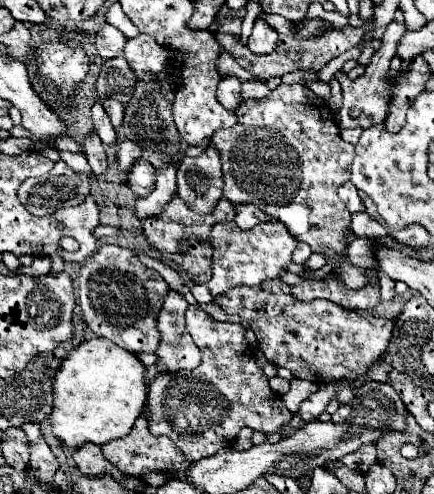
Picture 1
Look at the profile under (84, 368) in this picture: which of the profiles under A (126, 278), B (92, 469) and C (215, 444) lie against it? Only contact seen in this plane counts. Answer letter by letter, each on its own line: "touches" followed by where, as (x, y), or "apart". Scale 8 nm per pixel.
A: touches (115, 343)
B: touches (88, 443)
C: touches (146, 398)

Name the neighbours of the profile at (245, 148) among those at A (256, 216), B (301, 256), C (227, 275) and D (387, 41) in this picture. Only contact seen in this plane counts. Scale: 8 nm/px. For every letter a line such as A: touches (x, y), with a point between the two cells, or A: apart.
A: touches (256, 206)
B: touches (307, 244)
C: touches (285, 228)
D: touches (337, 122)

